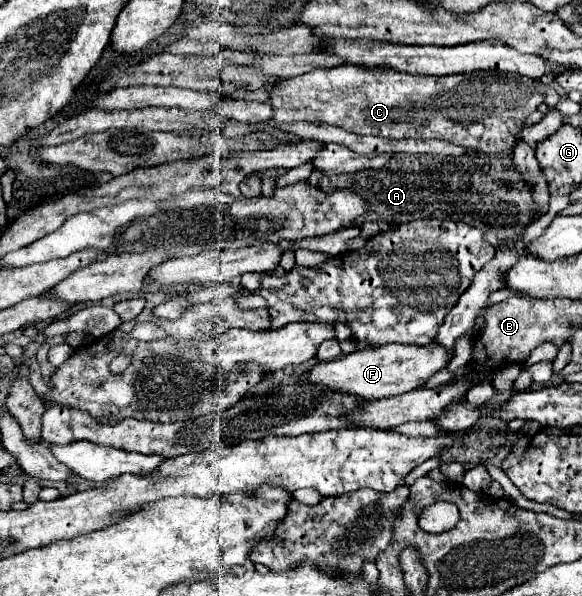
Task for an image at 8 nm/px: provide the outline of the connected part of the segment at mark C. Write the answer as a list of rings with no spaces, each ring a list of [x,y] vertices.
[[[356,64],[338,66],[332,70],[312,70],[308,74],[288,78],[276,84],[270,92],[270,104],[274,106],[276,122],[328,122],[352,130],[354,134],[370,134],[384,138],[436,138],[450,144],[460,144],[466,148],[476,148],[484,154],[500,154],[514,148],[514,136],[522,128],[526,116],[534,112],[544,102],[544,96],[536,90],[534,98],[534,80],[516,76],[516,74],[496,74],[492,70],[480,70],[480,74],[456,74],[444,78],[432,76],[414,76],[406,72],[396,72],[392,68],[362,68]]]

